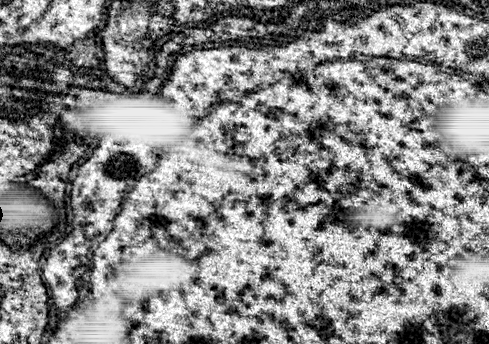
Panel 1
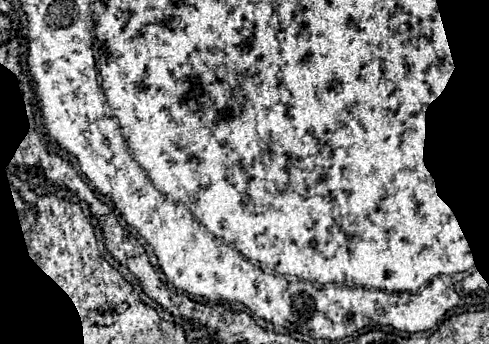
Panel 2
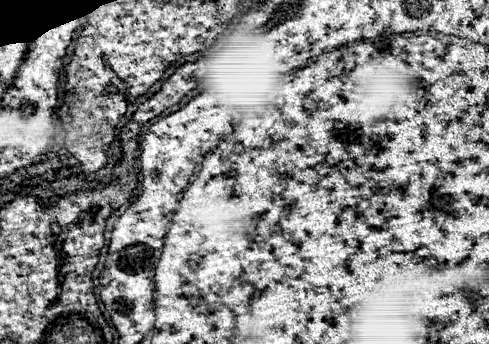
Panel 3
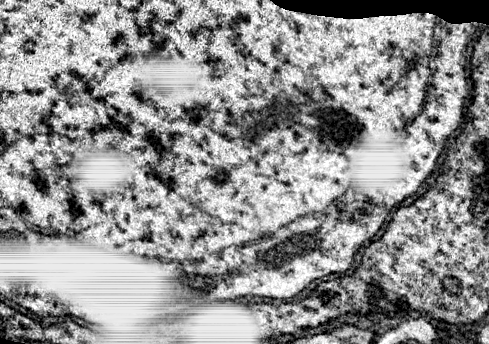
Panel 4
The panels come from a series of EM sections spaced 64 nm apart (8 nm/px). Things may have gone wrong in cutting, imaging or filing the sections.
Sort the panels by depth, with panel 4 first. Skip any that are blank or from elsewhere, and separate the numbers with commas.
4, 2, 3, 1

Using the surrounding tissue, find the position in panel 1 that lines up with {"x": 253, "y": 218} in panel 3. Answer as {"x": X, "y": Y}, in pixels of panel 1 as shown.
{"x": 243, "y": 177}

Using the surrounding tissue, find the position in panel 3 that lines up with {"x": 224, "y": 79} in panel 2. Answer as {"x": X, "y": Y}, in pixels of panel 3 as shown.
{"x": 356, "y": 167}

